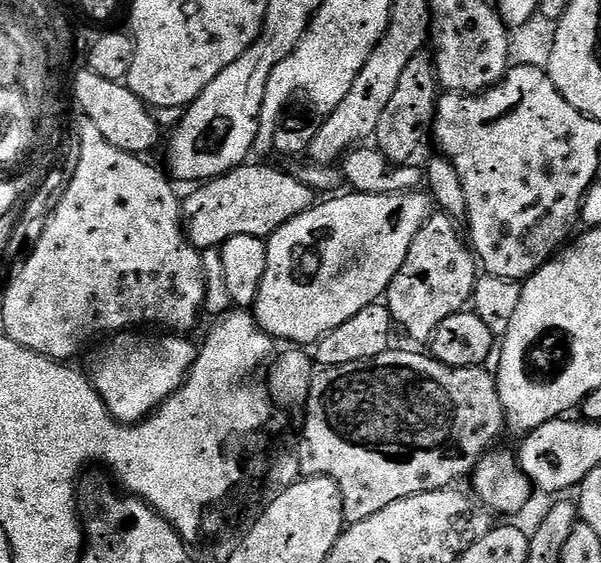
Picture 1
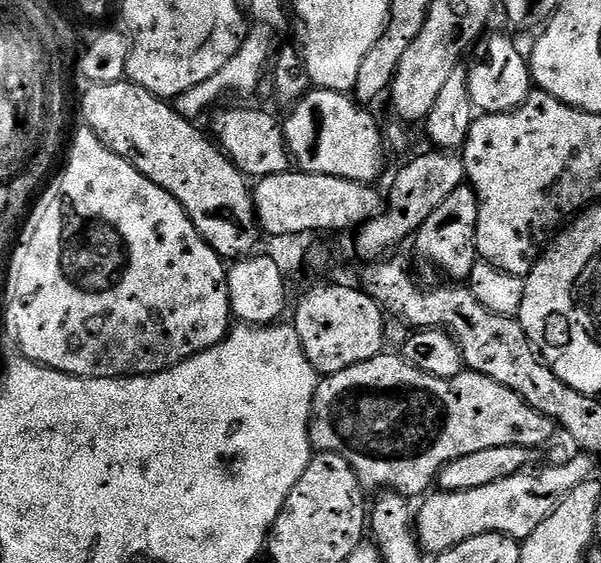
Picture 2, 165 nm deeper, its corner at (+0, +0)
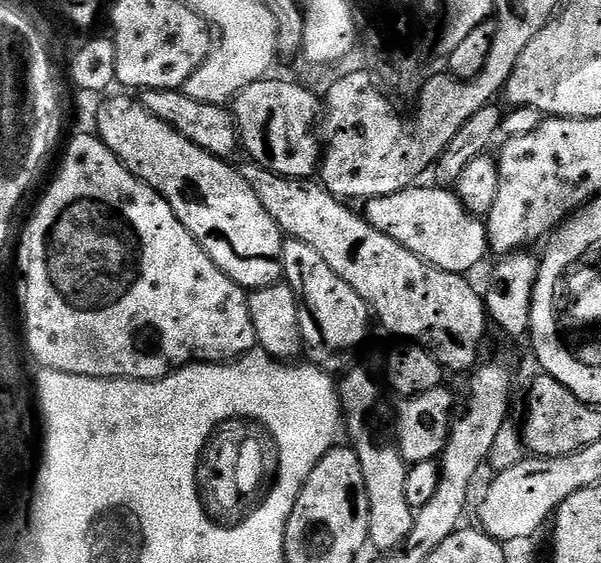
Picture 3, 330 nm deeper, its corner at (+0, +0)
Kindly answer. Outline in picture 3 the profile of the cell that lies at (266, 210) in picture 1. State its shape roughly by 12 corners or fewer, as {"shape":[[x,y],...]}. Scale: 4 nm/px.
{"shape":[[444,186],[367,201],[374,230],[447,272],[489,255],[488,226]]}

